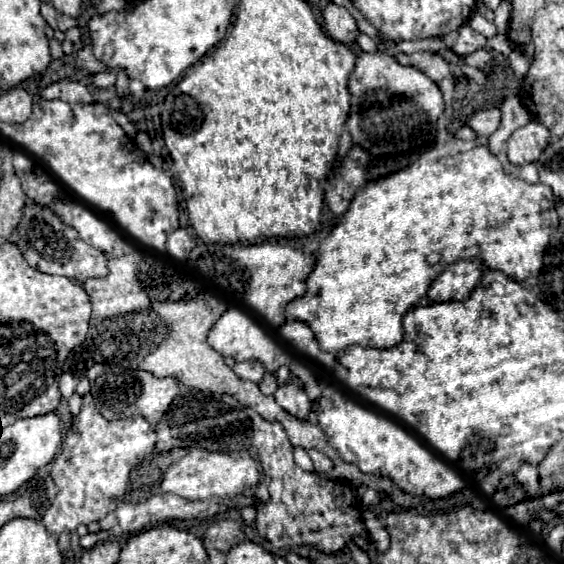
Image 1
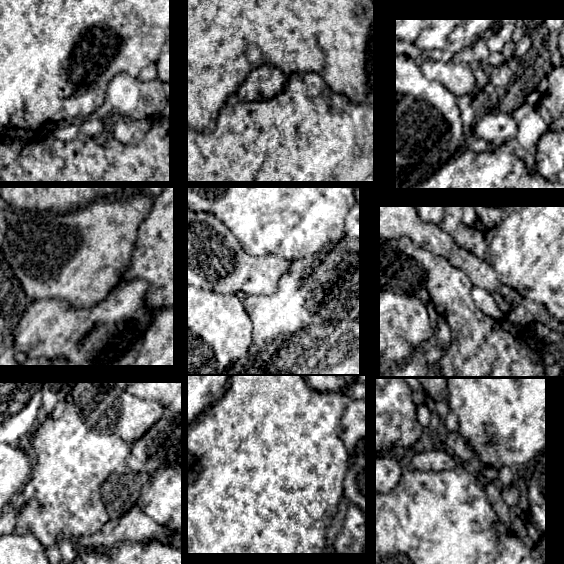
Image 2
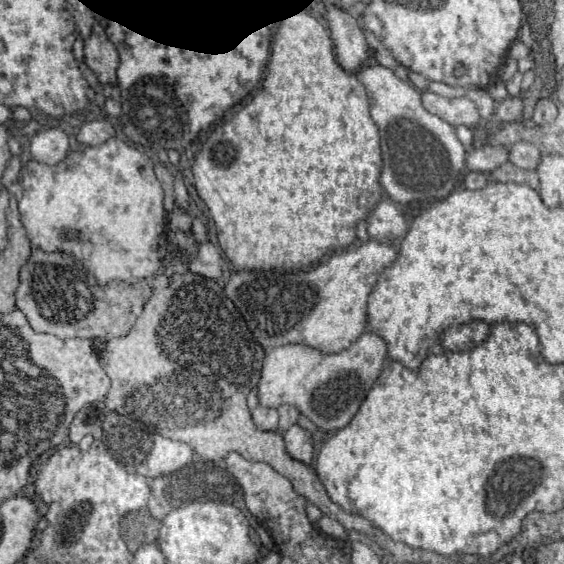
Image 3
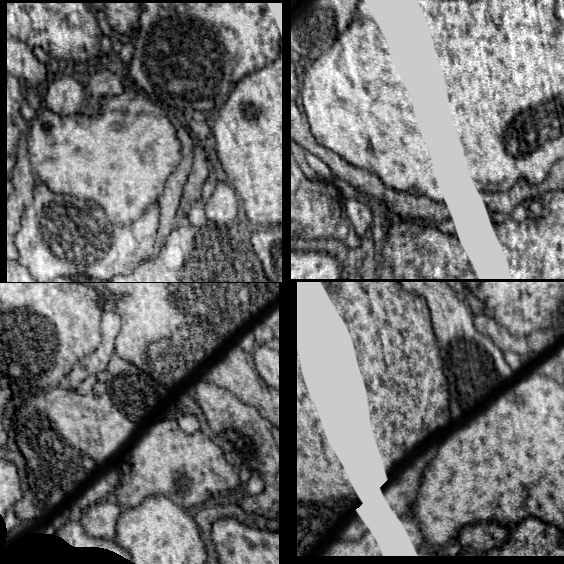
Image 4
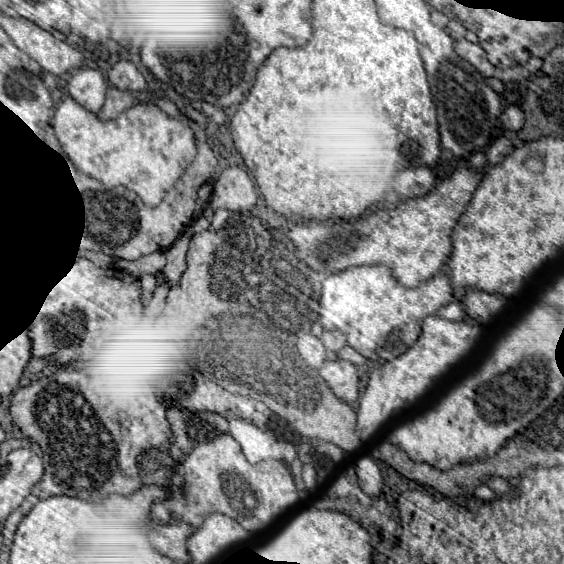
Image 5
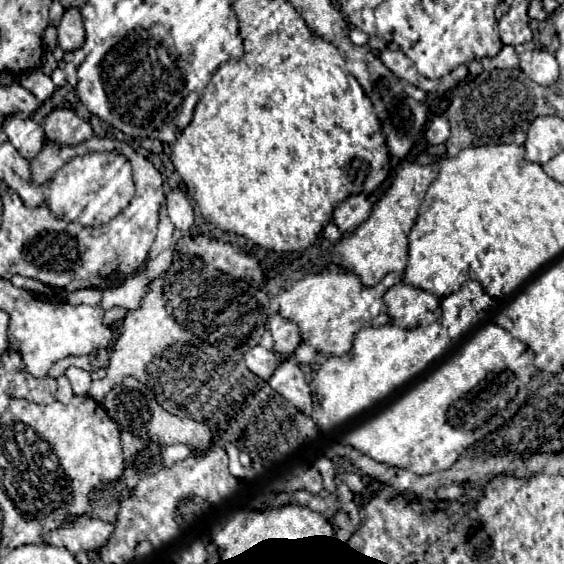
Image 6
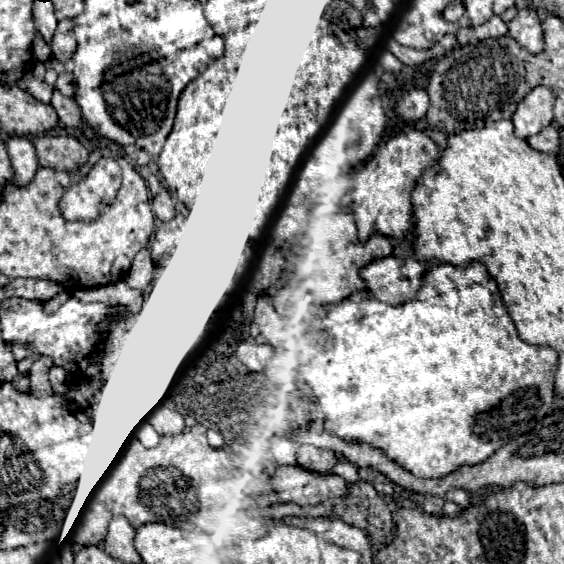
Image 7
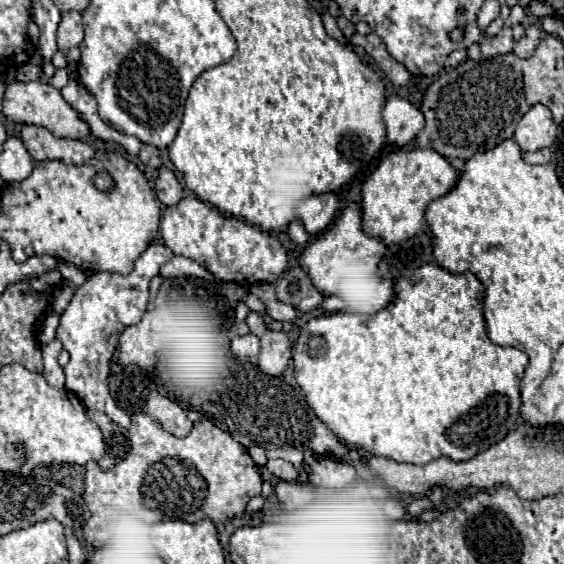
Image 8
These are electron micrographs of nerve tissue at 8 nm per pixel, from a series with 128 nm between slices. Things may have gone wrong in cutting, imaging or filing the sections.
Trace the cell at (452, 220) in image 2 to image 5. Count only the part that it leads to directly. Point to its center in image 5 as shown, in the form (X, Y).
(334, 341)

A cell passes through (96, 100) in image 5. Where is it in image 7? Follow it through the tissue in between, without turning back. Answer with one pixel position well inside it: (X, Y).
(22, 151)

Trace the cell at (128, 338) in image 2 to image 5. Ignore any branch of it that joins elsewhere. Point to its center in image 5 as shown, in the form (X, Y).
(377, 314)

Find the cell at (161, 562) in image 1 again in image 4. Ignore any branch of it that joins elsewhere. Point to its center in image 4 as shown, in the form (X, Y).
(164, 543)

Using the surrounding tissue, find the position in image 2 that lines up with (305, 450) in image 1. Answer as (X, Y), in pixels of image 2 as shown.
(483, 297)

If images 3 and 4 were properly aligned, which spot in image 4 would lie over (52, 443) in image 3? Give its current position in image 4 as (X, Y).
(51, 390)

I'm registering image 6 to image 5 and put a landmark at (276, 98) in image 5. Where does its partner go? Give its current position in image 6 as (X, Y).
(213, 120)

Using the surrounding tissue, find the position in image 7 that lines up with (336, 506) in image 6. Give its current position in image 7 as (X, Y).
(364, 523)

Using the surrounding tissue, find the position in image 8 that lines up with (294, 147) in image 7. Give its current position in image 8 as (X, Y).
(259, 118)

